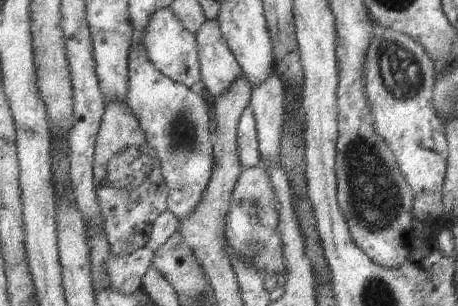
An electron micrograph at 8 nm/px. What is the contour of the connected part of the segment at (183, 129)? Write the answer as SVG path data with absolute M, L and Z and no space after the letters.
M131 46L129 54L130 91L126 103L138 116L147 144L151 144L163 163L163 176L170 192L168 210L178 220L195 212L214 175L213 144L209 132L209 106L187 85L159 72L144 46Z

